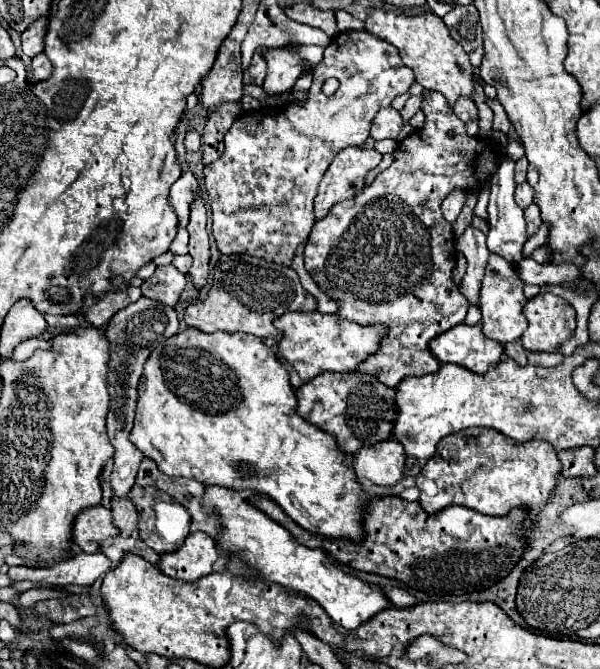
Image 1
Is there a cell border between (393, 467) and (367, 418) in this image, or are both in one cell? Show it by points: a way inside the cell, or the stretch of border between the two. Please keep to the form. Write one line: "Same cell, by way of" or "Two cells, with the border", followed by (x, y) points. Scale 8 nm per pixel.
Two cells, with the border (354, 455), (357, 454), (357, 452), (361, 448), (372, 446), (378, 444), (379, 442), (384, 442), (385, 440), (391, 439), (392, 437)

